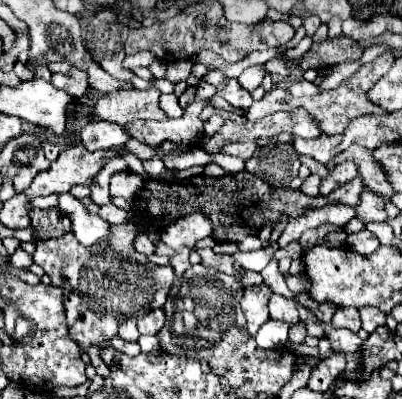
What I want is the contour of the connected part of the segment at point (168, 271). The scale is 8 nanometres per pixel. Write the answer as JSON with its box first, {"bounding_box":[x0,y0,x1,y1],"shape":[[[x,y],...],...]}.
{"bounding_box":[34,222,174,346],"shape":[[[130,222],[110,226],[110,232],[112,234],[100,242],[82,246],[70,230],[60,238],[40,240],[34,252],[34,262],[46,270],[52,284],[64,288],[70,336],[82,346],[106,344],[118,334],[118,326],[128,318],[138,320],[150,310],[162,308],[174,280],[172,268],[158,266],[148,270],[144,264],[134,260],[136,228]]]}

